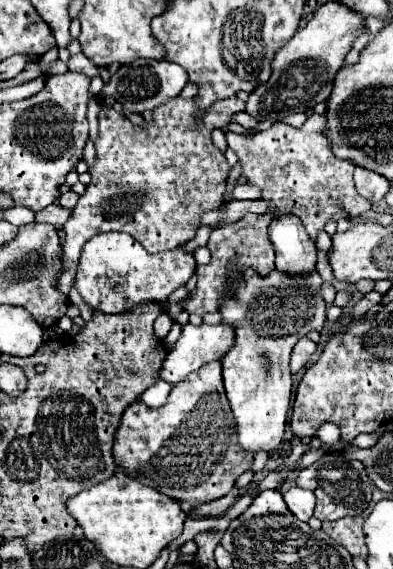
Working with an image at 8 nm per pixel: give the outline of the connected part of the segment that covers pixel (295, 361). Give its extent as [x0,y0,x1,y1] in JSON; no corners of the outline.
[290,338,316,374]

